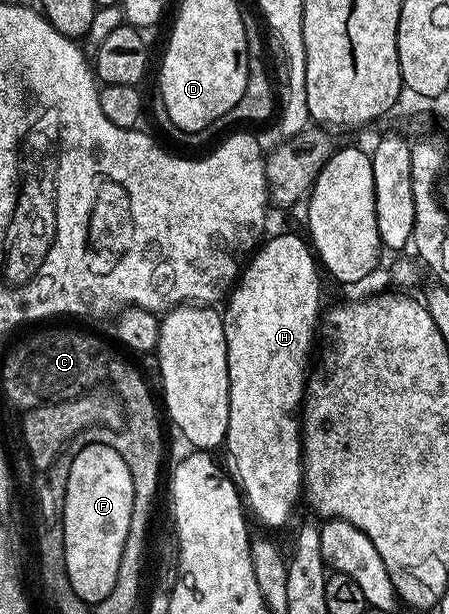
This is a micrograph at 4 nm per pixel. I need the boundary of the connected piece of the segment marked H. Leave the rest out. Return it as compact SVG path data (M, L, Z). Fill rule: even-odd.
M285 232L283 234L277 234L273 237L270 236L252 253L252 256L246 261L246 264L244 265L244 268L242 269L242 272L237 279L235 285L233 286L232 290L228 293L227 299L226 299L226 306L222 309L222 316L223 316L223 331L225 332L225 342L226 342L226 362L227 362L227 371L229 372L229 388L230 388L230 396L229 396L229 424L227 425L226 430L226 436L224 438L225 443L225 450L228 450L234 464L235 464L235 470L234 473L236 474L236 477L238 478L242 493L244 494L246 503L248 504L248 507L251 508L255 515L258 516L258 518L267 526L271 526L273 528L277 528L281 525L283 525L291 516L291 512L293 508L297 504L297 500L302 497L303 494L303 459L302 459L302 425L301 425L301 418L300 418L300 410L302 409L302 403L303 403L303 396L306 394L306 385L307 385L307 379L309 377L309 367L311 364L311 359L309 360L309 354L313 352L313 346L311 350L311 344L313 342L313 336L317 334L317 329L319 326L319 321L321 318L321 313L323 310L323 307L321 308L321 280L319 278L319 274L321 275L318 261L316 260L316 257L314 256L314 253L312 252L310 243L303 237L303 239L291 232Z

